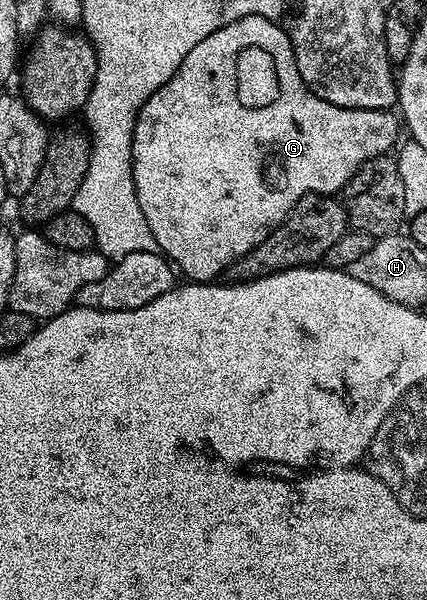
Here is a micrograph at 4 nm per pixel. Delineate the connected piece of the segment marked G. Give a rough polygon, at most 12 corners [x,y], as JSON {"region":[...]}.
{"region":[[245,16],[141,108],[133,184],[207,284],[306,194],[375,118],[317,96]]}

